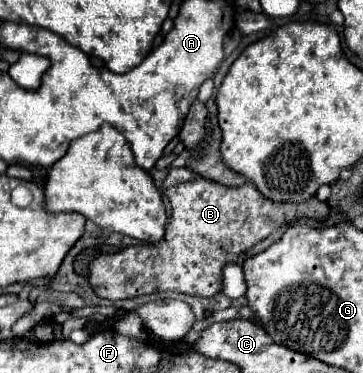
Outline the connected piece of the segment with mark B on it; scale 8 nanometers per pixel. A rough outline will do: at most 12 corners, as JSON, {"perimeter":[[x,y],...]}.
{"perimeter":[[171,169],[163,241],[95,259],[115,301],[155,291],[213,297],[223,267],[327,203],[263,199]]}

